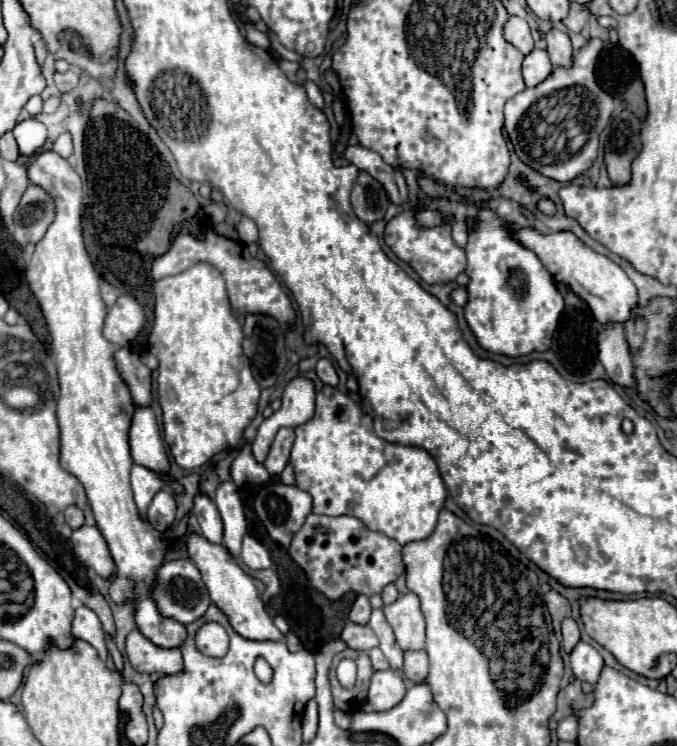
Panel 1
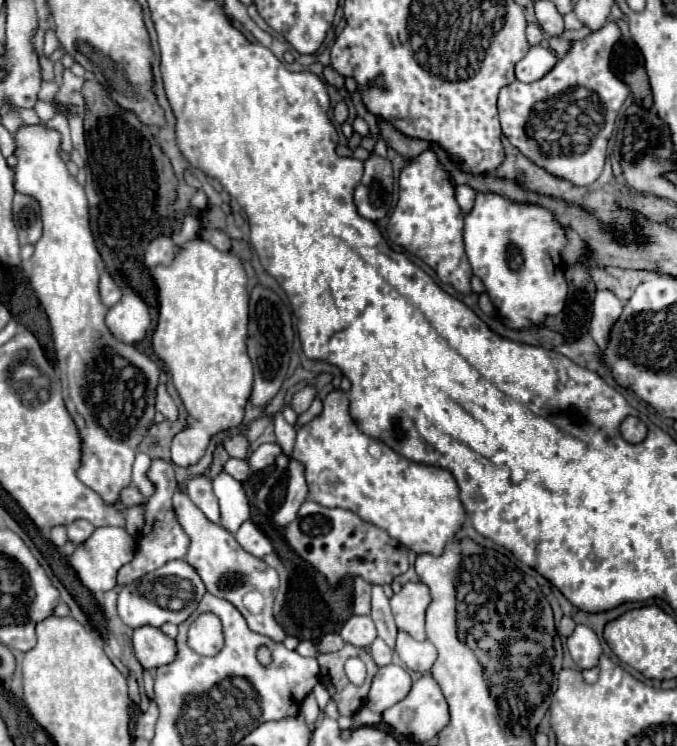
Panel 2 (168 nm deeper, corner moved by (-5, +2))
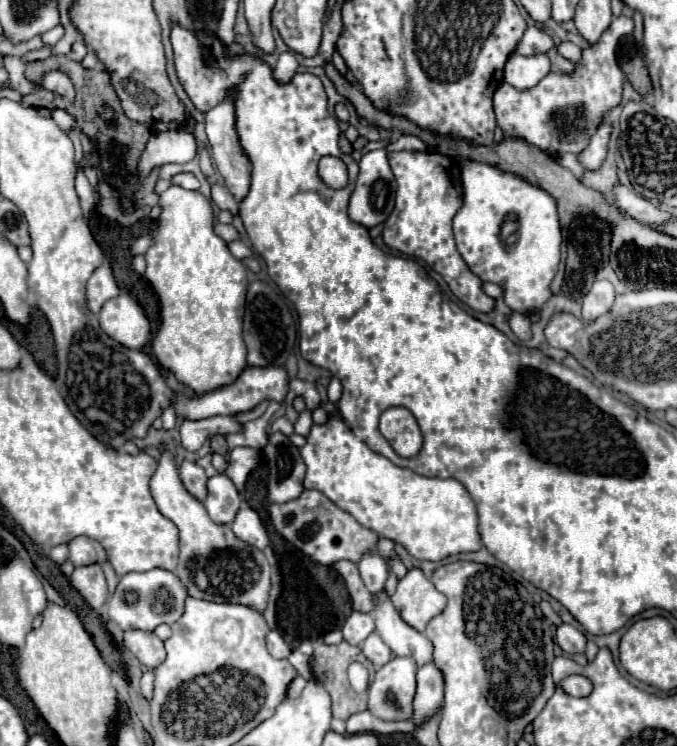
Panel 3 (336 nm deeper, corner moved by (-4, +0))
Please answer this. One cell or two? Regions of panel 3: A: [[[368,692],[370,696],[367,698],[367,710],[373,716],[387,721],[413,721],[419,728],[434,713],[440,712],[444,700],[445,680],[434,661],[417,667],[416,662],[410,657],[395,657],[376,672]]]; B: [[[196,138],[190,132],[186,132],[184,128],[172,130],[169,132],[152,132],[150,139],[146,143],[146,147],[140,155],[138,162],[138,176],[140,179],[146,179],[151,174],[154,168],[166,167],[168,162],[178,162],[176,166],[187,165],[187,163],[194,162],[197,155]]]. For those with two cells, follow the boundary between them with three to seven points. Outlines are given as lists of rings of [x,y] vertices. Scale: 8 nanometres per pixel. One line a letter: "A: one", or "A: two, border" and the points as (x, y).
A: two, border (417, 667), (415, 675), (416, 688), (412, 700), (413, 720)
B: one

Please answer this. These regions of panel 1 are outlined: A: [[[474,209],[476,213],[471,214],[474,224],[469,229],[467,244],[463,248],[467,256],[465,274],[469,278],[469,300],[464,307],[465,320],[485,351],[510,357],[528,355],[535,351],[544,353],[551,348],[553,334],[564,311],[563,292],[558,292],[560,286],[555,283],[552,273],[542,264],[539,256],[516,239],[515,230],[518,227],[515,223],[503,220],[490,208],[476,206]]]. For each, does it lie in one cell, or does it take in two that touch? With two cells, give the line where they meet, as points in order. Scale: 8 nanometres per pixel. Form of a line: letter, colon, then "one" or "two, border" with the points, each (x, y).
A: one

